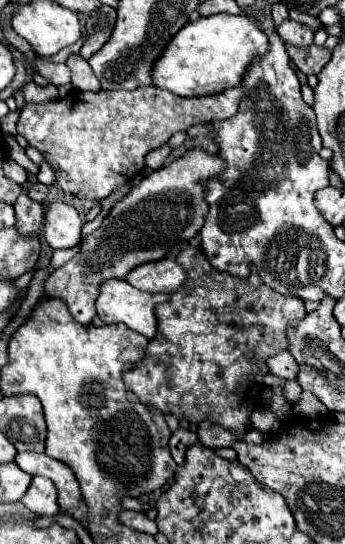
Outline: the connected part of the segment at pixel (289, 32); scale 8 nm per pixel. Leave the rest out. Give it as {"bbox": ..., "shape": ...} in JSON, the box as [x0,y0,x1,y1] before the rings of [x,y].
{"bbox":[276,19,314,47],"shape":[[[286,19],[282,25],[276,27],[278,29],[278,35],[286,41],[286,43],[292,43],[292,45],[298,45],[298,47],[308,47],[312,45],[314,41],[314,29],[294,21],[294,19]]]}

